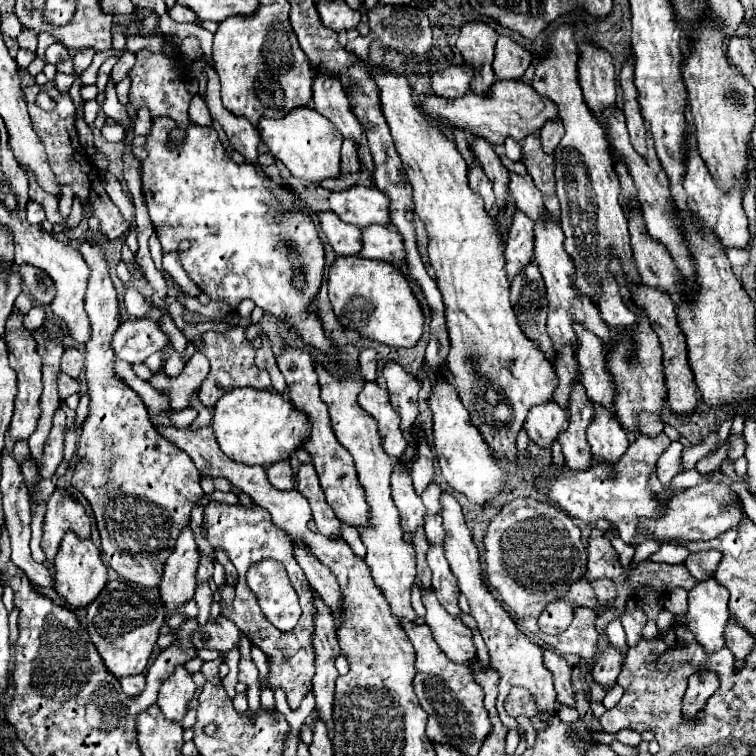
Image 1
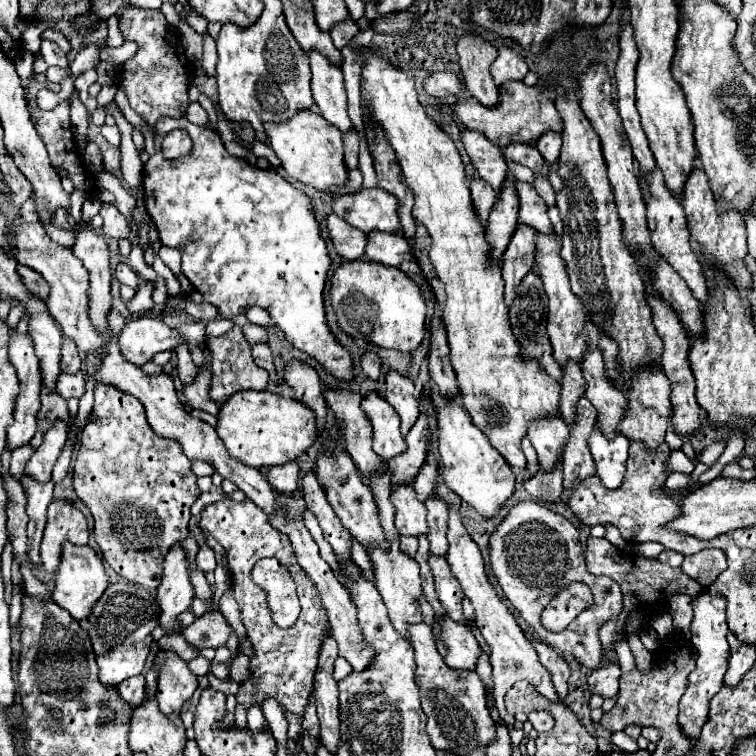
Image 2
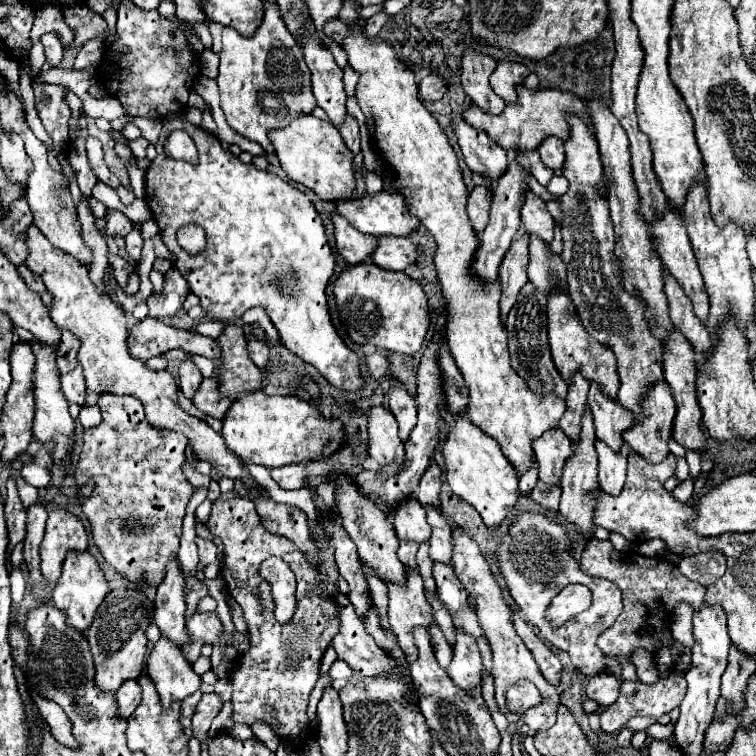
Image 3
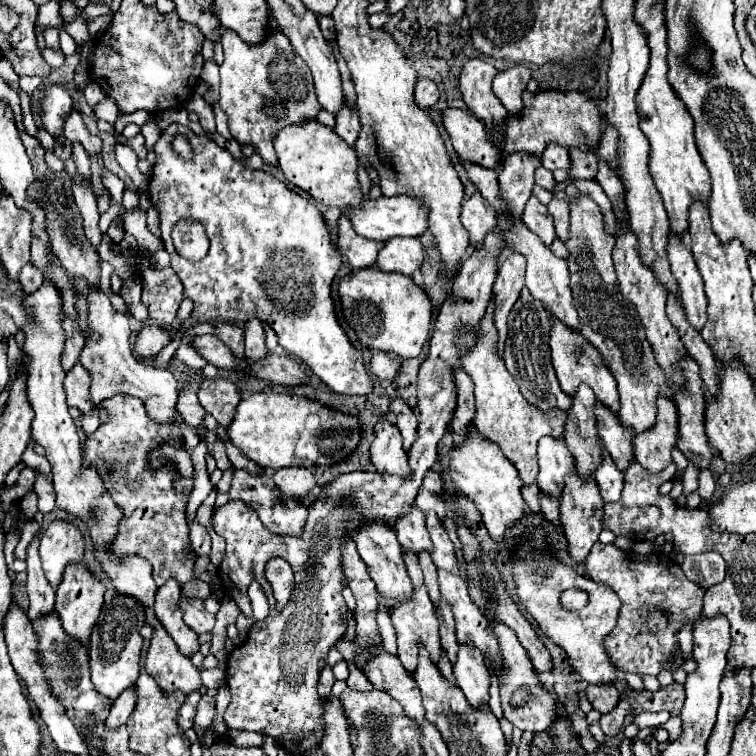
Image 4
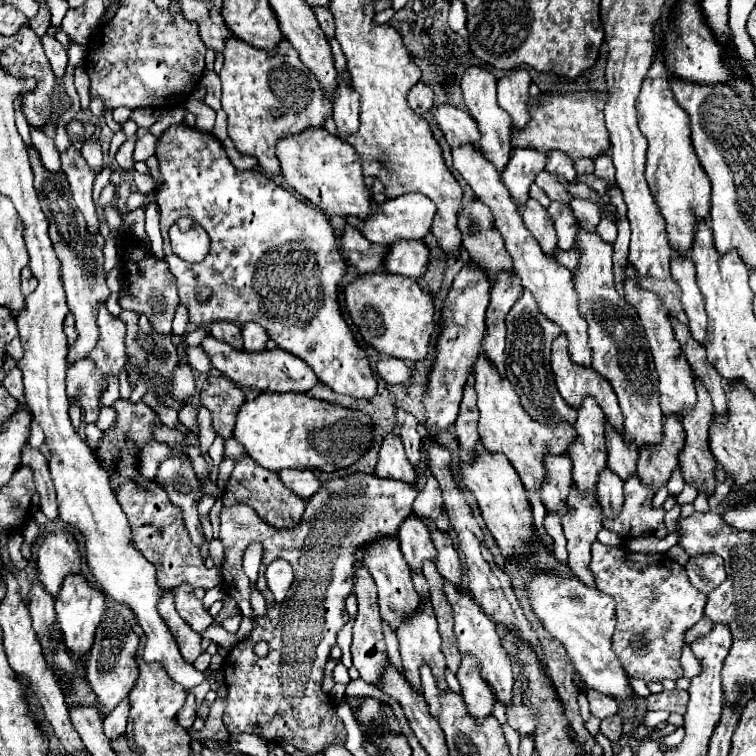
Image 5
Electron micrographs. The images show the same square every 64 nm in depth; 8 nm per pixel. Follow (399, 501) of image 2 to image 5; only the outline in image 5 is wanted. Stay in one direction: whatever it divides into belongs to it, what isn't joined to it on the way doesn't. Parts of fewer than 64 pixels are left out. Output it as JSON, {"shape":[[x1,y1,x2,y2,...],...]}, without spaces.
{"shape":[[416,514,404,520,398,532,398,540,400,540,400,550,412,570,422,570,424,560,436,558,436,548,430,540,430,534,424,522]]}

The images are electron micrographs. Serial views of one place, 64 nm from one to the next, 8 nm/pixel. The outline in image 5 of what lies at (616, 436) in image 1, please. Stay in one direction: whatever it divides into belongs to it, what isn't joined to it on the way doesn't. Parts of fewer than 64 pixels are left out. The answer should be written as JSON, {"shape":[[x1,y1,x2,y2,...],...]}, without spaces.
{"shape":[[604,468,604,472,600,472,600,482,596,484,596,496,604,508,604,516,616,516,616,512,622,510,624,502,622,484,624,482,610,468]]}

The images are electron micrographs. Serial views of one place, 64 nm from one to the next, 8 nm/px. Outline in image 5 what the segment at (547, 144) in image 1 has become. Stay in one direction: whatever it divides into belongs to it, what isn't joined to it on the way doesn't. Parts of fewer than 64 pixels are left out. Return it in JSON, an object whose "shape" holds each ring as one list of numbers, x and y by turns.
{"shape":[[552,150,546,154,548,162,546,162,546,170,552,174,562,174,566,176,568,182,572,182,576,178,576,170,572,164,572,158,568,158,568,154,560,152,560,150]]}

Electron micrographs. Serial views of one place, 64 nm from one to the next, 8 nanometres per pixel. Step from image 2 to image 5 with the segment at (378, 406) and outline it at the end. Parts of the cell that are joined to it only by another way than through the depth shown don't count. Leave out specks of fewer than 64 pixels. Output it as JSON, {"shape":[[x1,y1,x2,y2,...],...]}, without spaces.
{"shape":[[394,432,386,434,384,442,378,448,378,464,376,464,376,472,374,474,380,476,380,478,416,482,414,466,406,458,398,434,394,434]]}

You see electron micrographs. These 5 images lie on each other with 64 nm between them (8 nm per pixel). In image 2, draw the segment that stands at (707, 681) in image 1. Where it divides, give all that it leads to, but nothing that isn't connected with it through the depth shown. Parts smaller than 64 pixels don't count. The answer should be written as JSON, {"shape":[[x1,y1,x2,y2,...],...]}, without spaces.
{"shape":[[704,588,704,592,700,592,700,596,694,596,690,600,692,610,694,610,694,618,690,624,690,632,692,632,692,644,698,650,698,660,696,660,696,670,690,672,688,676,688,690,684,692,682,700,680,700,680,714,678,714,678,722,684,730,686,736,696,738,700,736,700,730,708,718,708,704,712,700,712,696,722,688,722,678,724,672,728,668,728,624,726,624,726,600,722,594,710,594,708,588]]}

